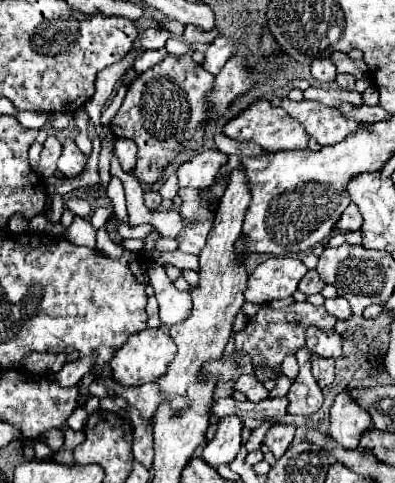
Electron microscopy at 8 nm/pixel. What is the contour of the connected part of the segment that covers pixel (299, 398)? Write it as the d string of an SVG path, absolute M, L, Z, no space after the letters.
M306 347L296 351L296 357L302 357L302 359L298 359L298 365L300 365L298 379L294 379L294 383L286 395L290 401L290 405L288 405L290 415L304 415L304 417L314 415L324 403L322 391L310 371L310 359L308 359L310 355L312 353Z

